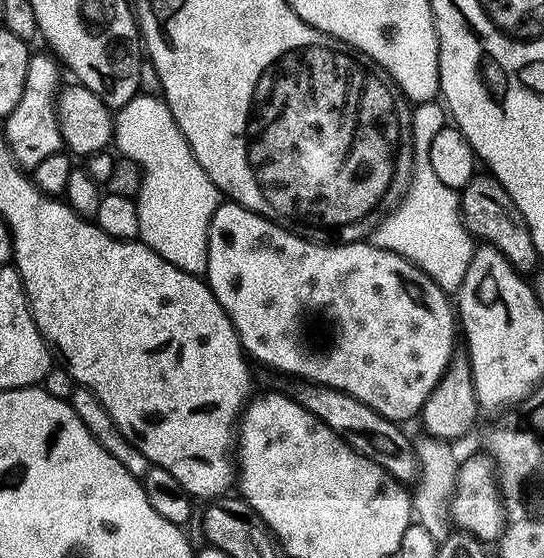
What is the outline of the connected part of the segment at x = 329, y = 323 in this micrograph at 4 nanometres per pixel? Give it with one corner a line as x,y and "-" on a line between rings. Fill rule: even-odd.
222,203
218,205
211,219
209,228
209,263
207,266
207,284
209,290
219,299
223,311
231,319
237,337
241,340
242,350
254,362
262,361
269,369
278,369
289,377
301,377
302,382
310,385
326,385
329,389
338,389
371,407
379,415
389,421
405,423
408,417
416,418
420,414
425,400
445,374
445,369
455,356
453,340
459,337
459,321
455,316
455,305
450,294
443,292
439,283
424,273
414,261
407,260
403,255
380,249
368,240
342,241
340,243
322,243
310,239
294,230
286,229
284,225
276,225
258,213
252,213
241,205

